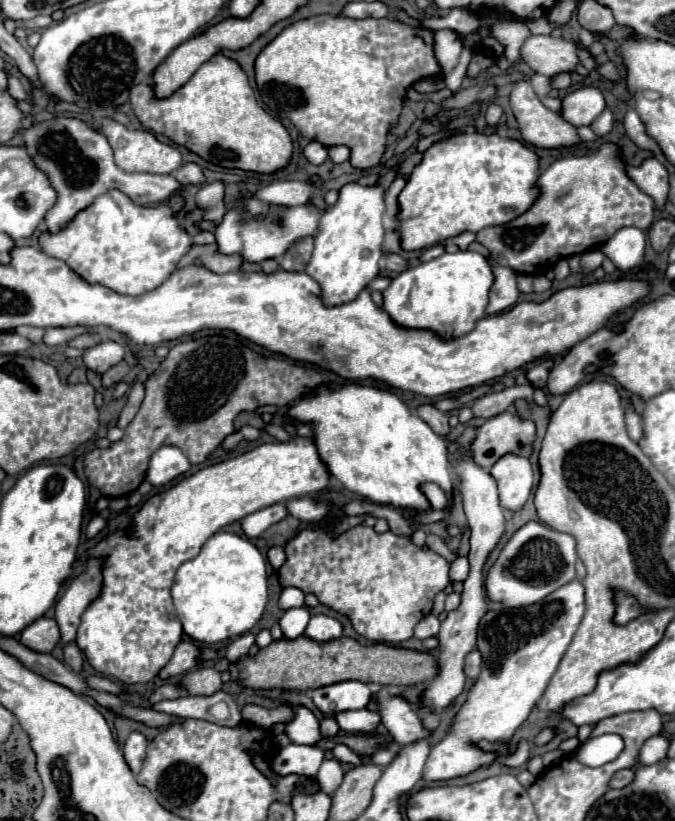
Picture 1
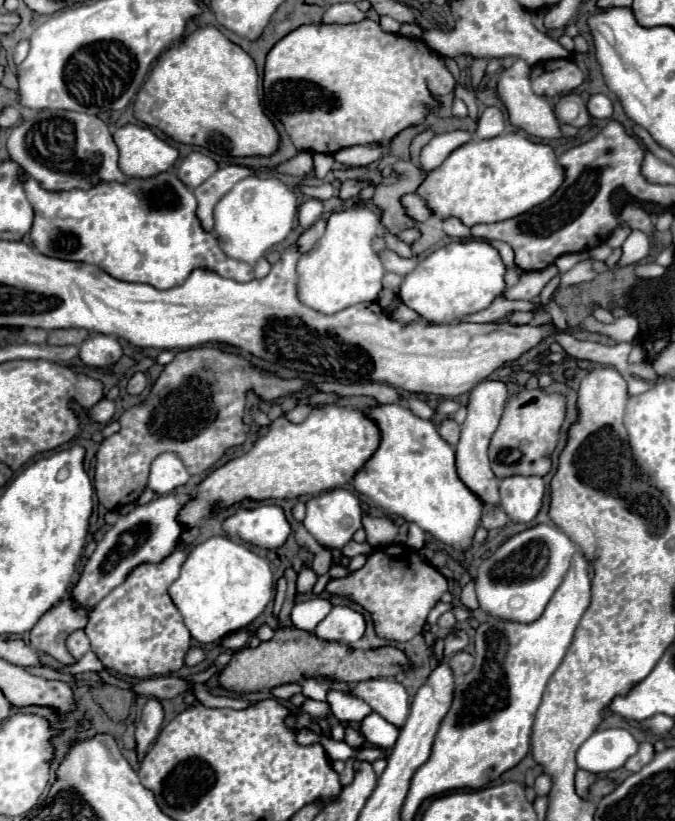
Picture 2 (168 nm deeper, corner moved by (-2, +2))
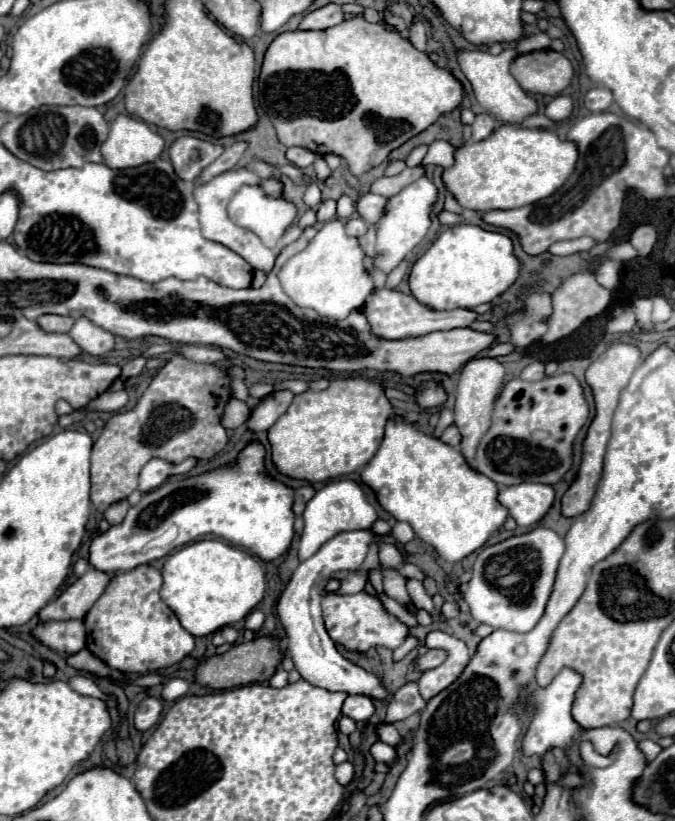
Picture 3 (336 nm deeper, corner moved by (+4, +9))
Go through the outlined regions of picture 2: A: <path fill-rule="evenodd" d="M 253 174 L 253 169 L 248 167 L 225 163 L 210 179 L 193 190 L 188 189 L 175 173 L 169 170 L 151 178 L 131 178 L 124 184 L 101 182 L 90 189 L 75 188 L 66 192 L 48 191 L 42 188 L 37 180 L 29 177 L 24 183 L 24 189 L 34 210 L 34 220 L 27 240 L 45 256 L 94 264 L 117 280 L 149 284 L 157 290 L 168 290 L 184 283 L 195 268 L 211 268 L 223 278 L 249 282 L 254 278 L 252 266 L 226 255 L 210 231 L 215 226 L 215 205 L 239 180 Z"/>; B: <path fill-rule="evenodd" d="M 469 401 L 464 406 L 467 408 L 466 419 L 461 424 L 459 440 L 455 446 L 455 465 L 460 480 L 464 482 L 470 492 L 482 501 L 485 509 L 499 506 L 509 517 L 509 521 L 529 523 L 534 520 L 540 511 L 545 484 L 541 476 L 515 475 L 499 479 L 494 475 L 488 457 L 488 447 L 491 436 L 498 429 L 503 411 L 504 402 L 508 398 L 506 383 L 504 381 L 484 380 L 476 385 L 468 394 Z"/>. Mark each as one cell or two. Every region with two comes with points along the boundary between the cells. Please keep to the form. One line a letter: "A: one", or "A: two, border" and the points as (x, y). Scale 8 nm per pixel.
A: two, border (192, 190), (196, 200), (195, 216), (201, 226), (209, 232)
B: two, border (501, 479), (498, 482), (500, 506)

